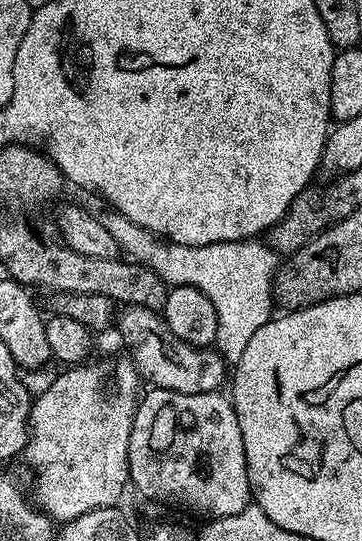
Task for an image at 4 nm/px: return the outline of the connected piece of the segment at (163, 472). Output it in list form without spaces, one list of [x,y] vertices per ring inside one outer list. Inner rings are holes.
[[[150,388],[149,394],[142,396],[137,403],[137,410],[133,412],[133,426],[129,436],[129,480],[132,488],[138,489],[145,497],[153,501],[162,501],[165,505],[174,505],[177,509],[190,509],[193,513],[202,513],[205,519],[230,517],[239,515],[251,503],[249,491],[249,476],[247,475],[247,455],[243,451],[243,431],[239,431],[239,419],[233,410],[233,402],[228,396],[221,397],[220,392],[200,393],[199,395],[187,395],[176,393],[170,389]]]

